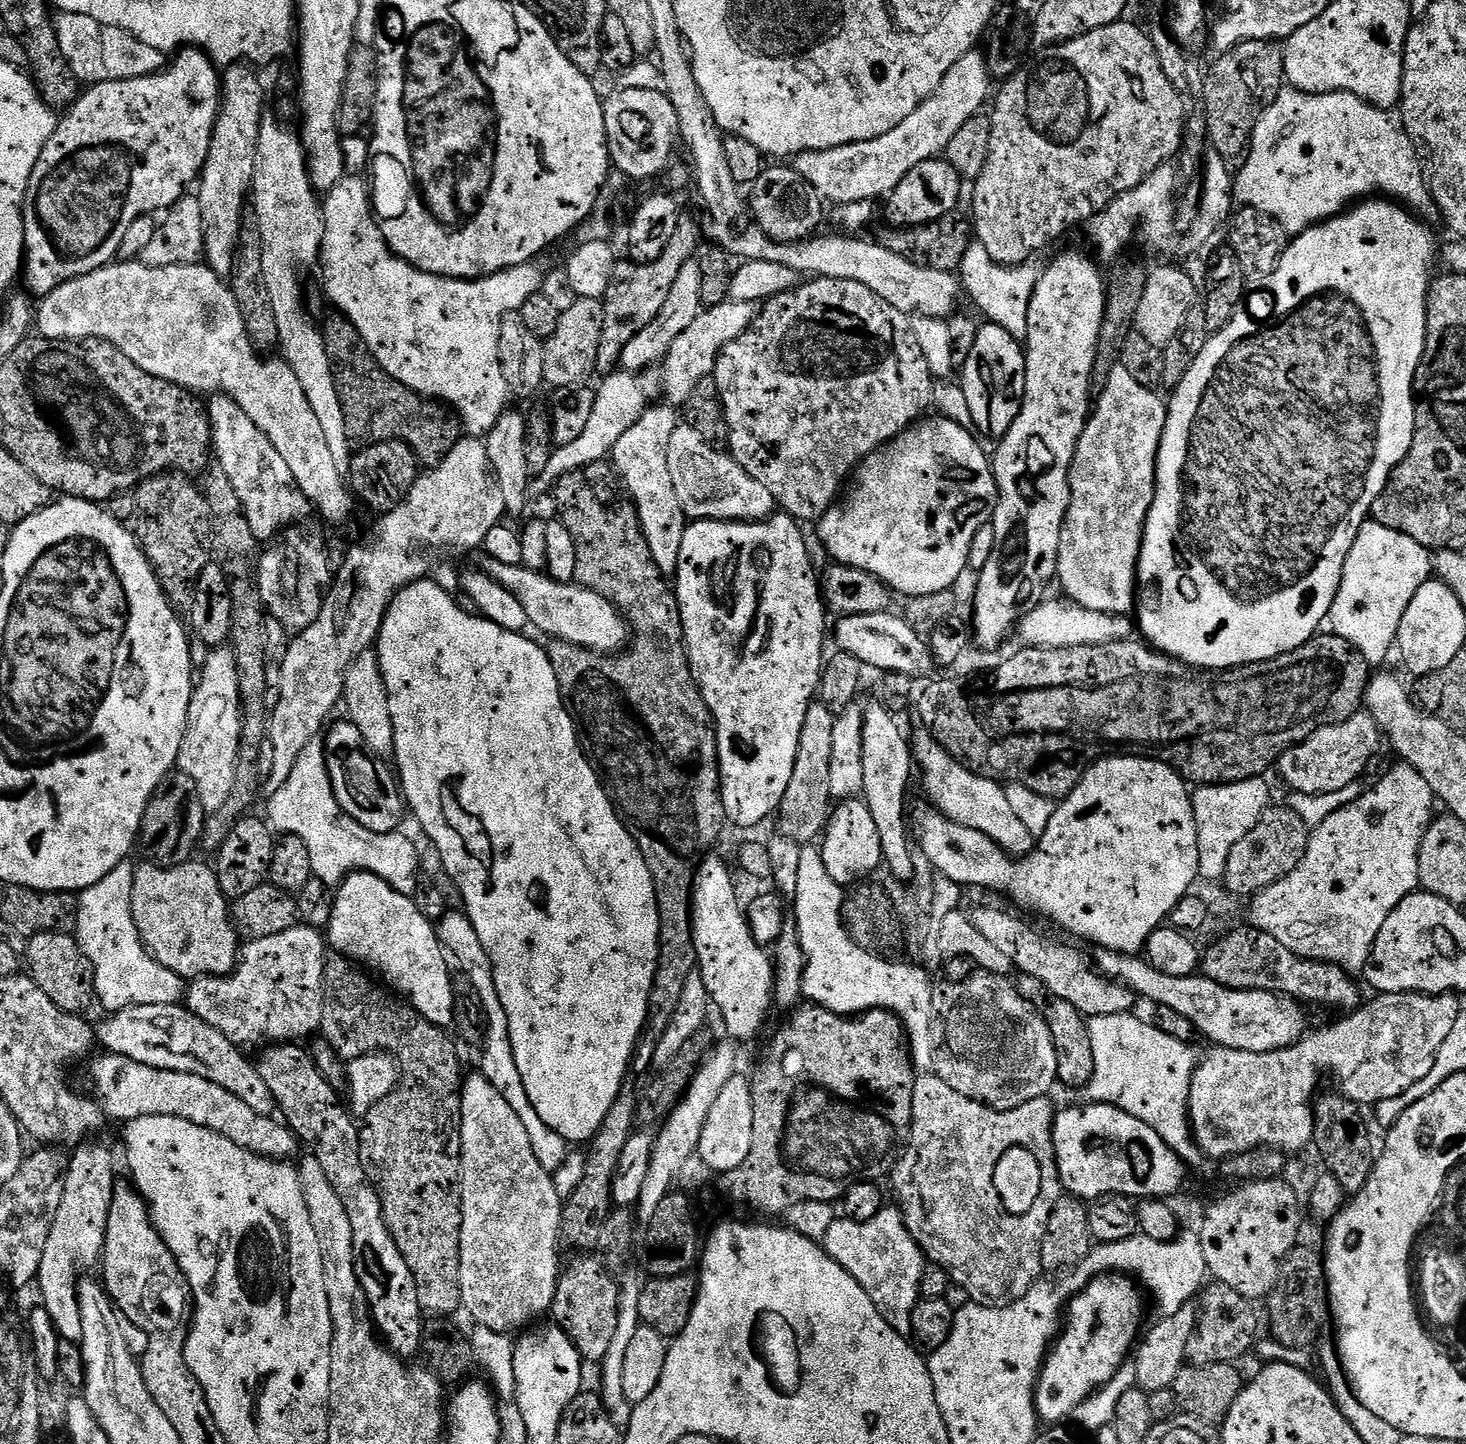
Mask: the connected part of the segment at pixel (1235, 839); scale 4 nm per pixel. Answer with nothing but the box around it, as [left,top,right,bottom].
[1191,779,1268,881]

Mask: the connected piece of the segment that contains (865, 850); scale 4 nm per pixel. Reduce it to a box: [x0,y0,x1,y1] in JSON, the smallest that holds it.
[820,797,883,887]

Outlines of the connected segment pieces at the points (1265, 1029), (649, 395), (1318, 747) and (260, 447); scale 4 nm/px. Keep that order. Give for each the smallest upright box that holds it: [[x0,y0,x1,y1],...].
[[1094,950,1309,1054],[535,298,757,492],[1278,710,1382,794],[206,394,309,541]]

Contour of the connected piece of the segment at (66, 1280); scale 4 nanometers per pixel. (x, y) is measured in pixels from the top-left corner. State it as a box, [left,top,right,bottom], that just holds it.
[36,1142,116,1342]

